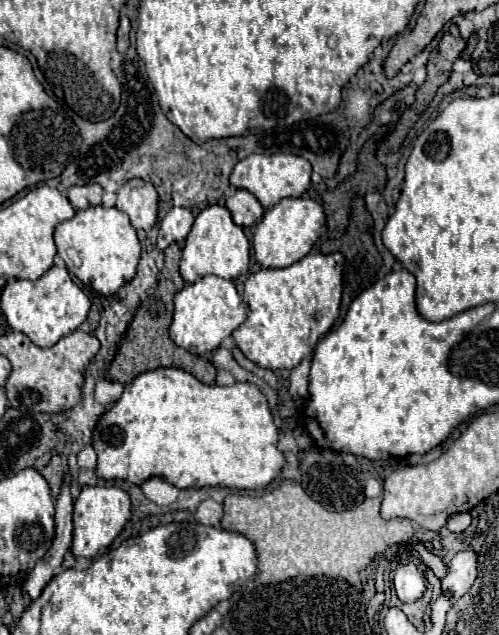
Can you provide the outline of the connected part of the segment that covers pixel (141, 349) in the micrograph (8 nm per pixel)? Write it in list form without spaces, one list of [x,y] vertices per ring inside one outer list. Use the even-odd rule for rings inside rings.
[[[177,244],[167,246],[165,248],[165,266],[161,270],[161,280],[159,280],[157,288],[137,308],[135,318],[129,324],[129,328],[127,328],[127,332],[123,336],[123,342],[119,344],[119,350],[117,350],[109,370],[105,374],[107,380],[129,384],[141,372],[155,370],[159,366],[173,366],[173,368],[181,368],[181,370],[193,374],[197,380],[201,380],[205,384],[215,382],[215,366],[209,364],[207,360],[179,348],[179,346],[173,346],[173,342],[169,340],[169,334],[167,334],[167,328],[169,328],[171,318],[173,318],[173,296],[175,296],[175,292],[179,292],[183,288],[181,274],[179,274],[179,260],[181,260],[179,246]]]

